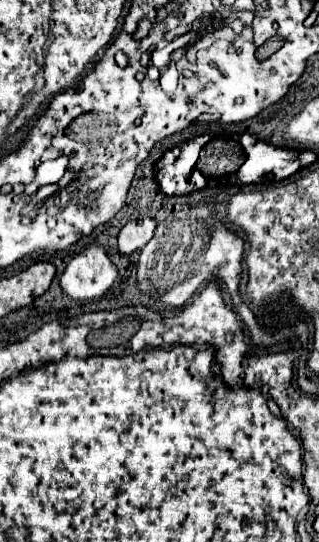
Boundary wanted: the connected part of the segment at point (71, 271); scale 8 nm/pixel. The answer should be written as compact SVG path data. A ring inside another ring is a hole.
M89 246L77 254L61 276L61 288L73 300L101 298L115 282L117 268L101 246Z

